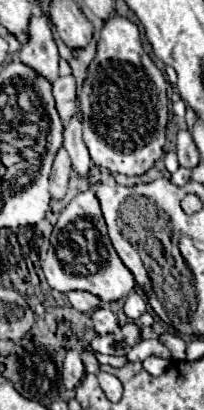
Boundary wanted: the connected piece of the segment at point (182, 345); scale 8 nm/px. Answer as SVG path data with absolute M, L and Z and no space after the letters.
M162 334L160 342L172 352L172 360L176 360L176 362L186 360L186 342L184 342L184 338L174 336L174 334Z

